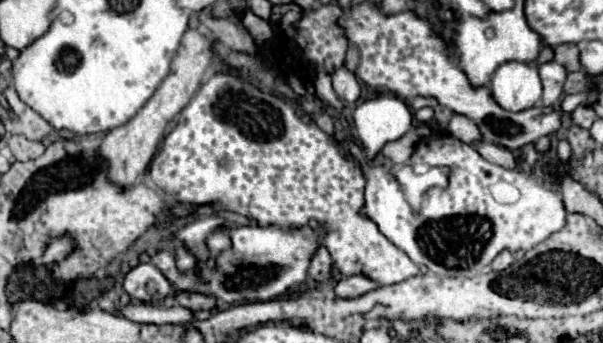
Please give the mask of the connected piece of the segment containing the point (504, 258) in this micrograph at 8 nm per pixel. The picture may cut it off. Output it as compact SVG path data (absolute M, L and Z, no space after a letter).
M504 250L504 252L500 252L498 256L496 256L496 260L492 262L492 270L498 270L498 272L502 272L502 270L506 270L510 264L512 264L512 254L508 252L508 250Z

